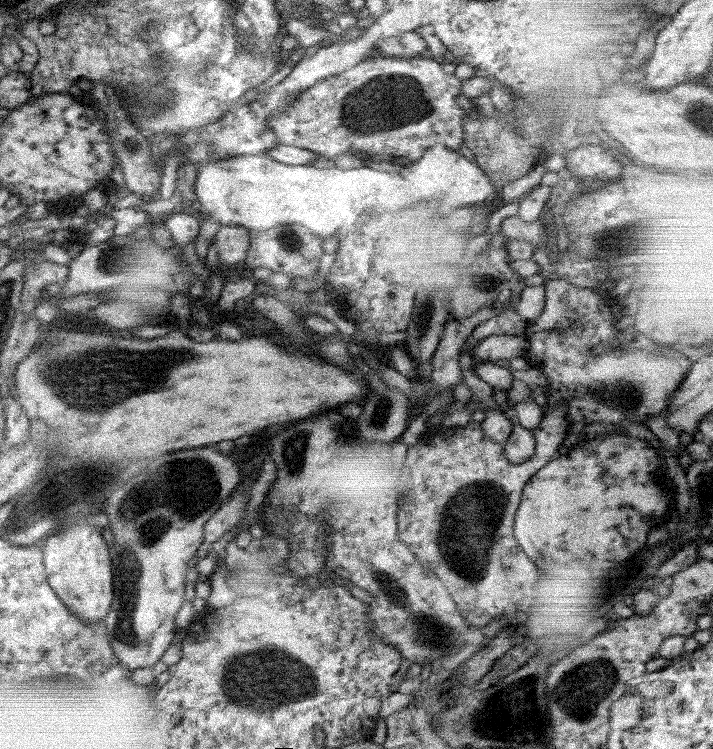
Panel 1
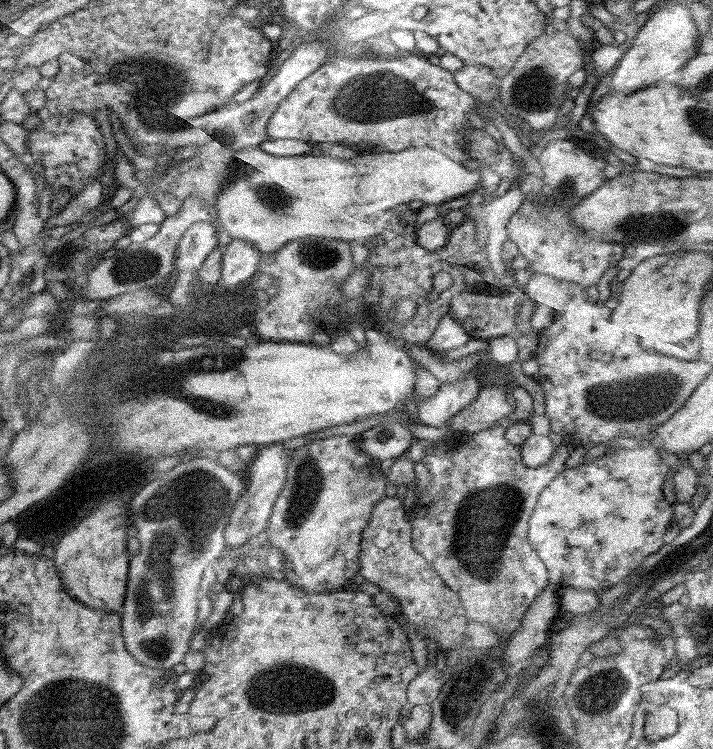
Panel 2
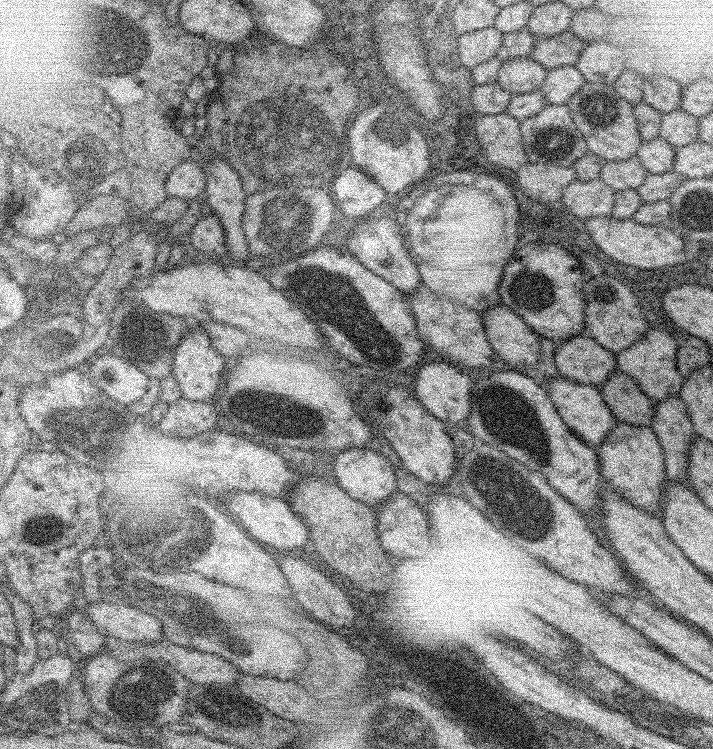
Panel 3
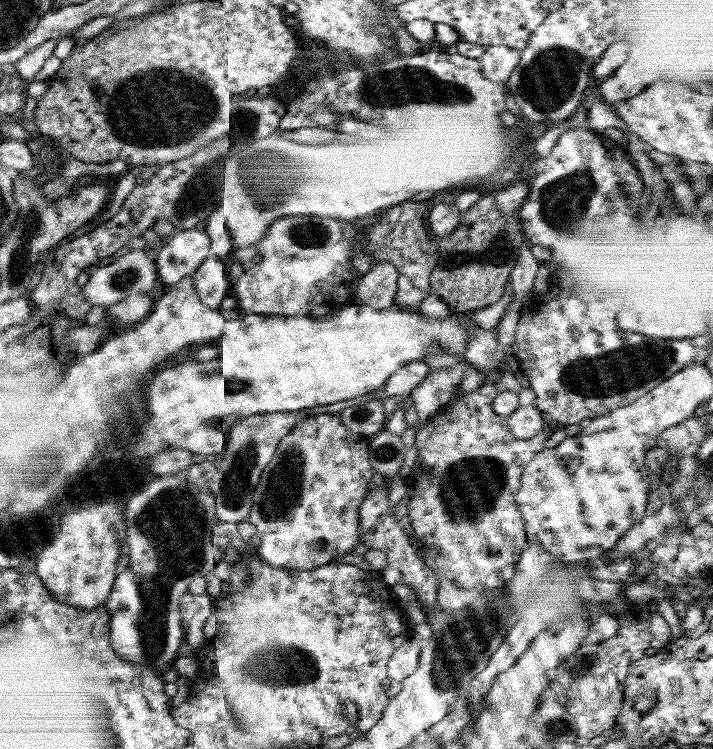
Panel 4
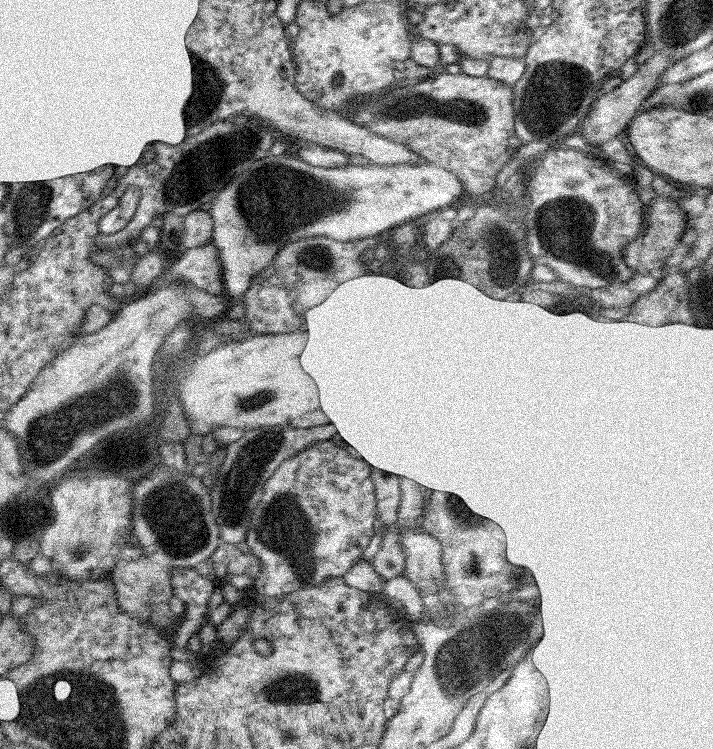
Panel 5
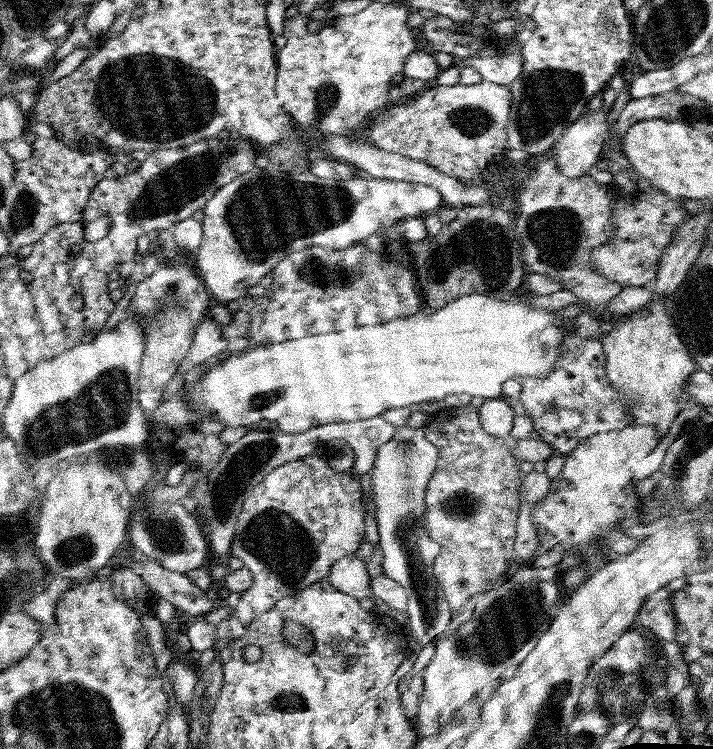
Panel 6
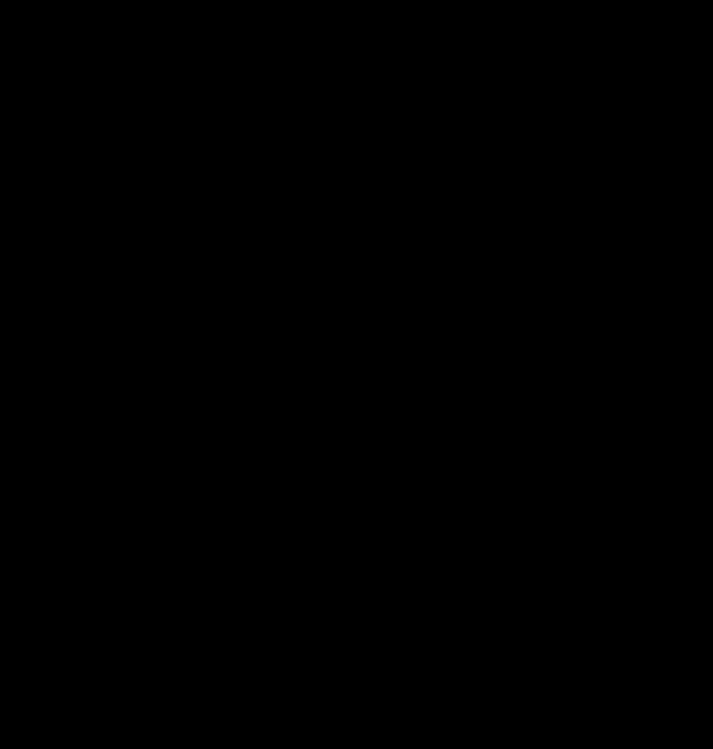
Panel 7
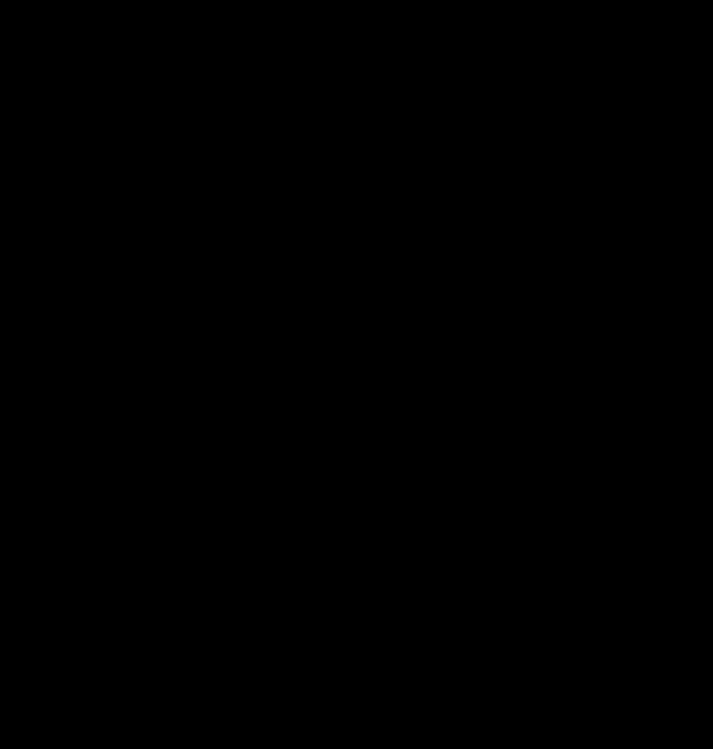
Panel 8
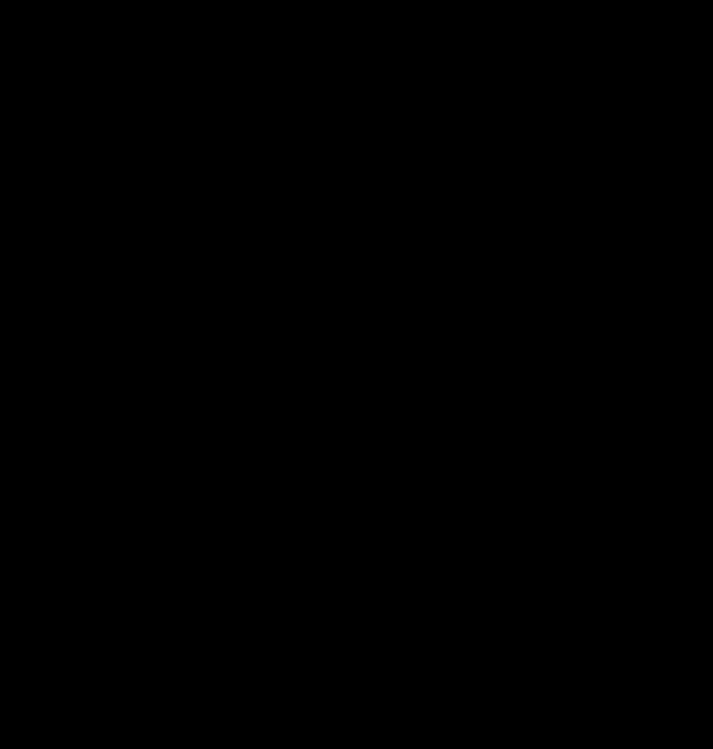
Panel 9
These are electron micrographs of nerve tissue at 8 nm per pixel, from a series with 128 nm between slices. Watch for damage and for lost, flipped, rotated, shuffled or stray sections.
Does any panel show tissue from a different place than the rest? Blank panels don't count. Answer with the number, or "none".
3

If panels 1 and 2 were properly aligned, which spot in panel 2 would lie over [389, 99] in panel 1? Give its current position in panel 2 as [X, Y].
[374, 91]

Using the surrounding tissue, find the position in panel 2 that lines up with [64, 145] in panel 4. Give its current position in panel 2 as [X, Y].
[79, 134]

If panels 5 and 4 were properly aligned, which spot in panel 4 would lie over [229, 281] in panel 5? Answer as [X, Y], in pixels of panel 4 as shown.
[229, 262]

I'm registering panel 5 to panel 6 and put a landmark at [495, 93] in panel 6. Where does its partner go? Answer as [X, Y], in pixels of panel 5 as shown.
[506, 85]

